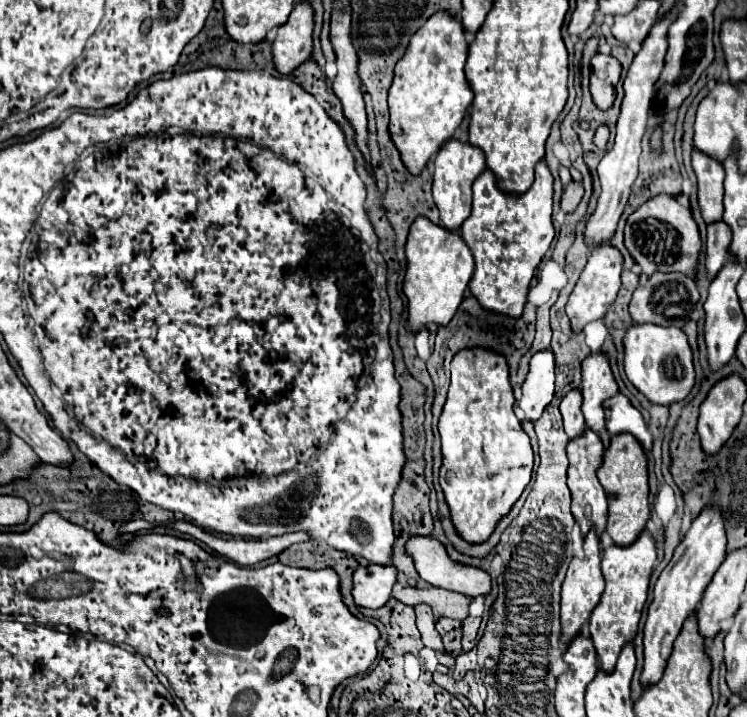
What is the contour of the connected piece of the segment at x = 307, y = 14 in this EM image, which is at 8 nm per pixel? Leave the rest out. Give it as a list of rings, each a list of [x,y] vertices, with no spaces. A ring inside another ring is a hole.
[[[299,1],[291,11],[287,23],[279,27],[273,41],[273,63],[281,75],[293,73],[311,57],[311,35],[313,9],[305,1]]]

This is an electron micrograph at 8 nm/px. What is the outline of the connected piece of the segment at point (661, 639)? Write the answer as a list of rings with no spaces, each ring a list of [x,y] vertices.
[[[719,507],[703,509],[701,515],[693,521],[687,537],[675,549],[671,563],[663,569],[655,585],[653,601],[649,605],[647,623],[643,629],[645,631],[645,637],[643,637],[645,667],[641,673],[643,687],[653,685],[655,681],[661,679],[663,669],[667,665],[667,657],[671,655],[671,649],[673,649],[673,641],[681,633],[685,619],[697,609],[703,589],[707,587],[707,581],[711,581],[711,577],[715,575],[715,569],[719,569],[719,565],[723,563],[725,545],[727,545],[727,537],[725,537],[725,527],[723,527],[723,517]]]

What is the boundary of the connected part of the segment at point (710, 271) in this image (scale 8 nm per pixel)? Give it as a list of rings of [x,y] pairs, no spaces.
[[[719,221],[707,227],[707,277],[713,279],[727,261],[731,243],[731,229]]]

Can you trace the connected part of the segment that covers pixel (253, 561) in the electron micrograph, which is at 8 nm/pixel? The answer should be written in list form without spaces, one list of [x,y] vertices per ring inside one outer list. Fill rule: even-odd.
[[[173,521],[173,523],[167,523],[167,527],[195,537],[197,541],[211,547],[215,553],[219,553],[239,565],[257,565],[265,559],[275,557],[279,551],[285,551],[287,547],[295,545],[295,543],[309,541],[307,533],[287,533],[281,537],[259,539],[259,541],[255,541],[255,539],[223,539],[223,537],[213,535],[213,533],[201,529],[193,523],[187,523],[187,521]]]

